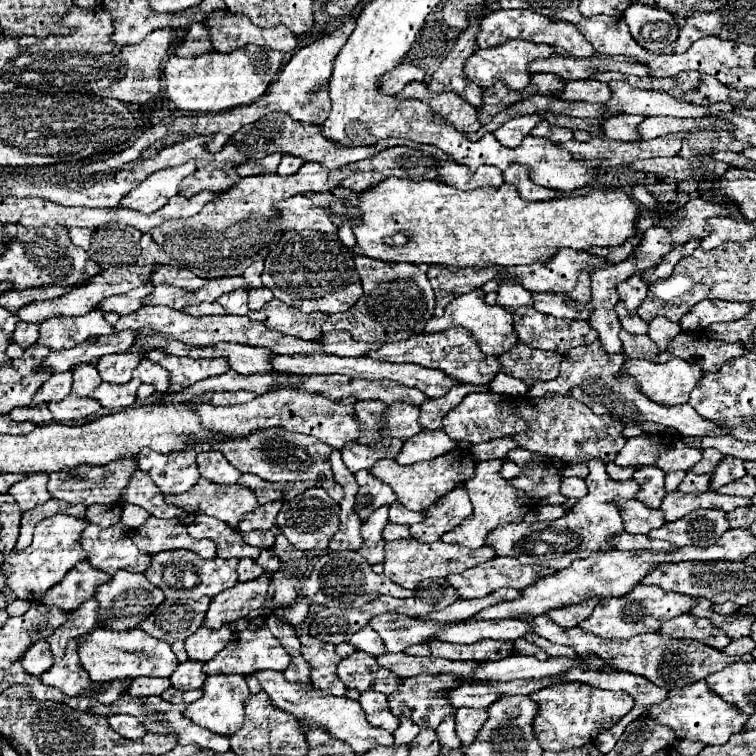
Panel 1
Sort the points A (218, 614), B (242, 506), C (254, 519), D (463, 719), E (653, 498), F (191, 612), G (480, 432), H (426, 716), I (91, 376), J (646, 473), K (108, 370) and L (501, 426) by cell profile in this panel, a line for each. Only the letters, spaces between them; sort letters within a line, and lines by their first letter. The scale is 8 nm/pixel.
A
B
C
D
E J
F
G L
H
I
K

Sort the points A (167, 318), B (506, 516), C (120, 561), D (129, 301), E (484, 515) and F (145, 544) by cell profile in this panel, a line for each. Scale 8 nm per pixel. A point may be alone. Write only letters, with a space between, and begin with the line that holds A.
A
B E
C
D
F

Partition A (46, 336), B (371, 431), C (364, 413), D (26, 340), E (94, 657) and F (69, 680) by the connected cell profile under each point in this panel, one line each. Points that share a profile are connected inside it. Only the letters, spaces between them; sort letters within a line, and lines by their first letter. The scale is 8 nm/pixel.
A
B C
D
E
F

